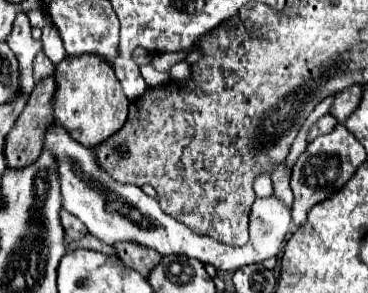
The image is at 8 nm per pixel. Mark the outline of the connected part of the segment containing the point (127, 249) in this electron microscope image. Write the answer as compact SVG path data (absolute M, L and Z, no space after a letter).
M118 243L116 249L118 249L120 259L128 267L142 273L144 277L148 277L150 271L154 269L154 265L158 265L158 261L162 259L162 255L158 255L154 249L146 249L146 247L136 245L136 243Z

